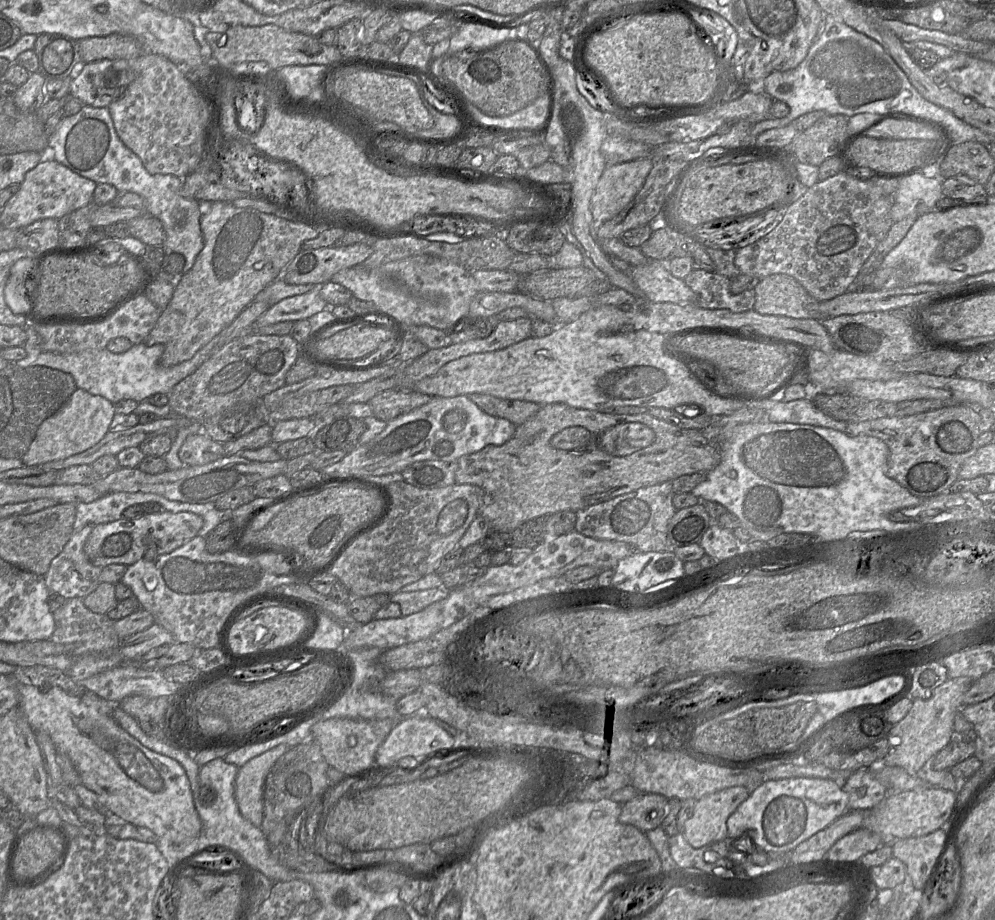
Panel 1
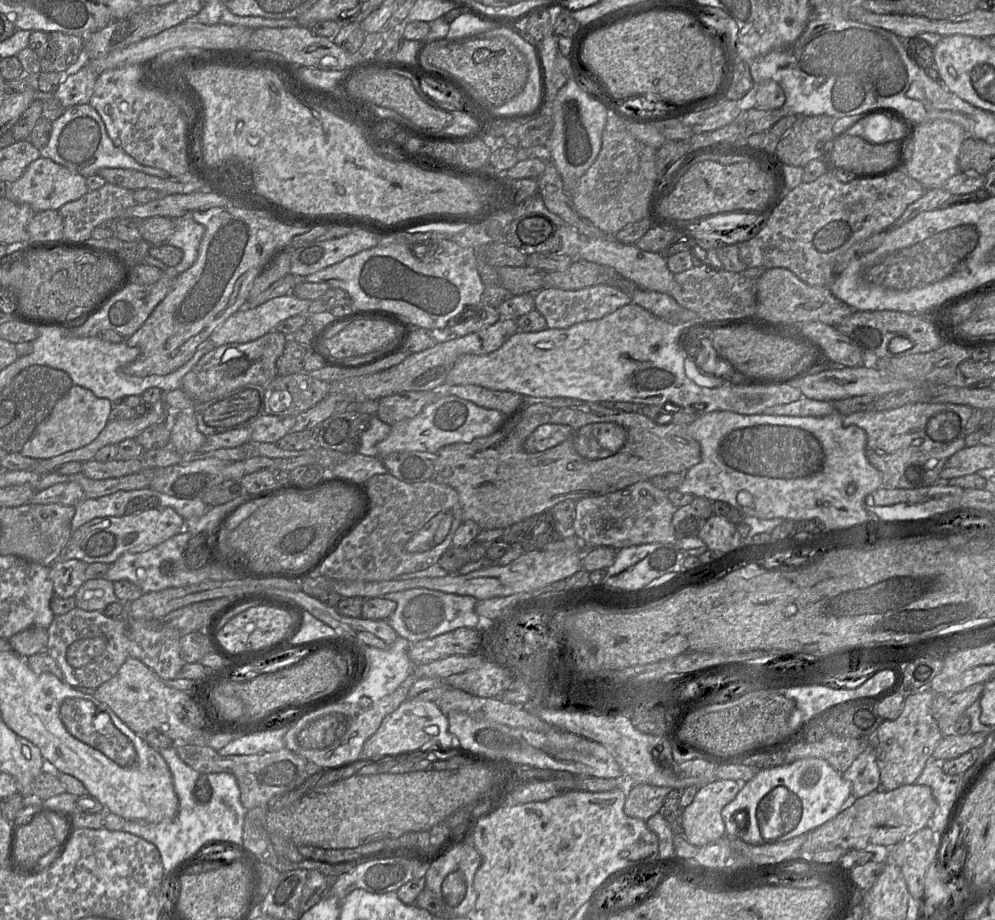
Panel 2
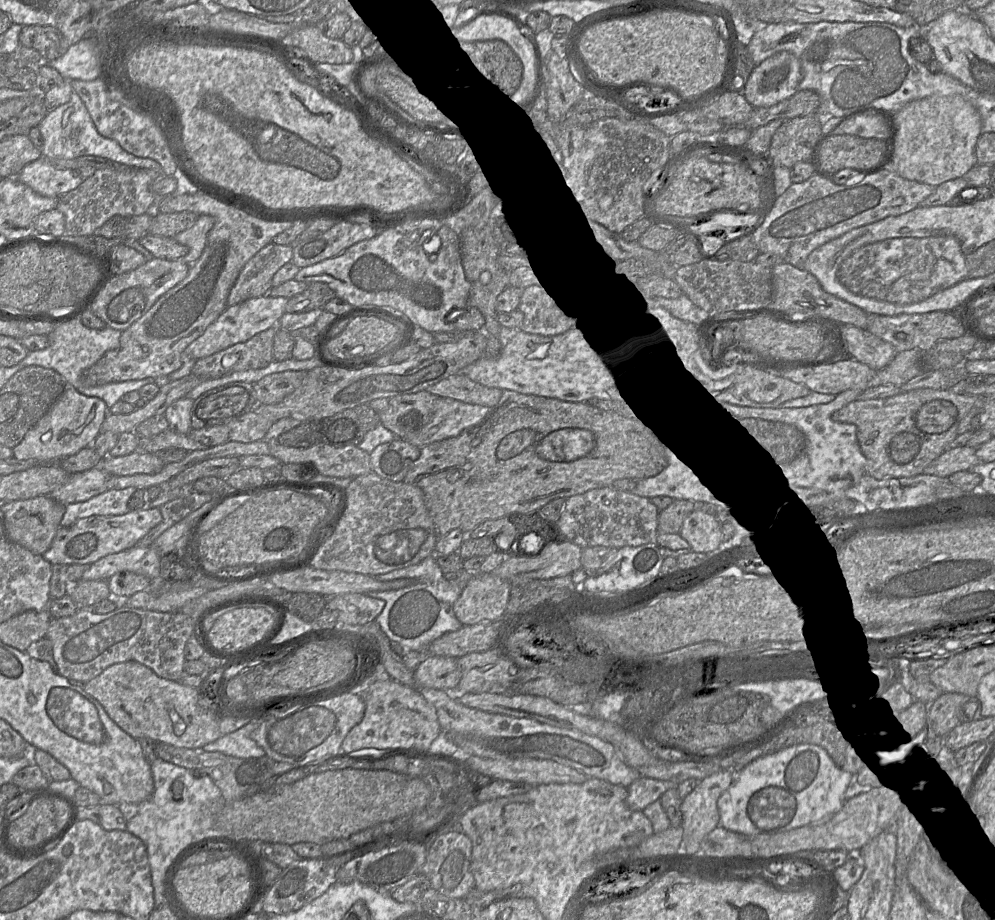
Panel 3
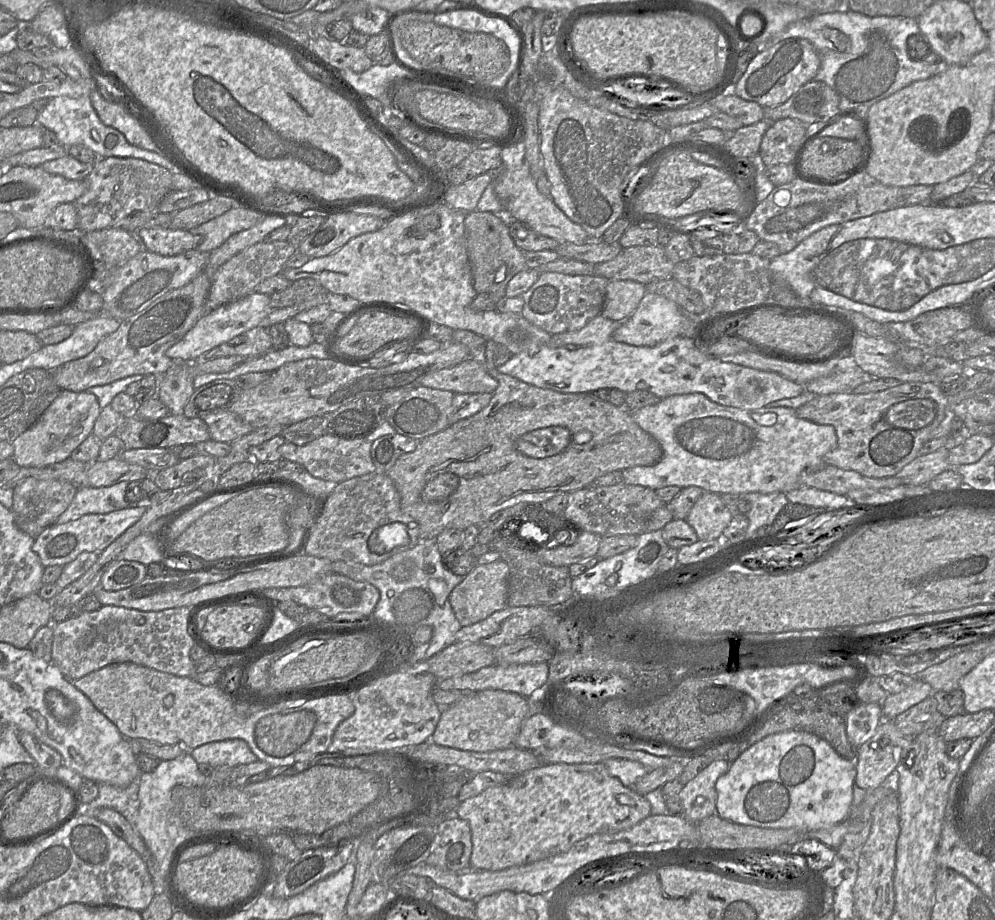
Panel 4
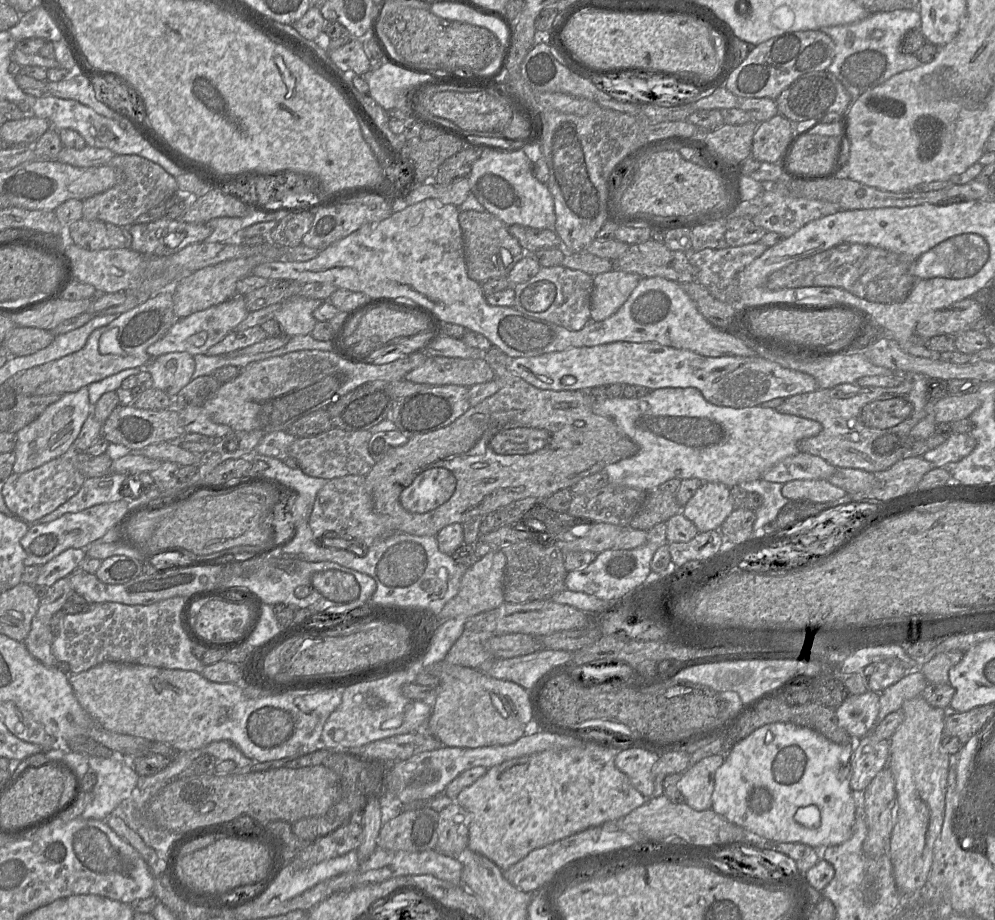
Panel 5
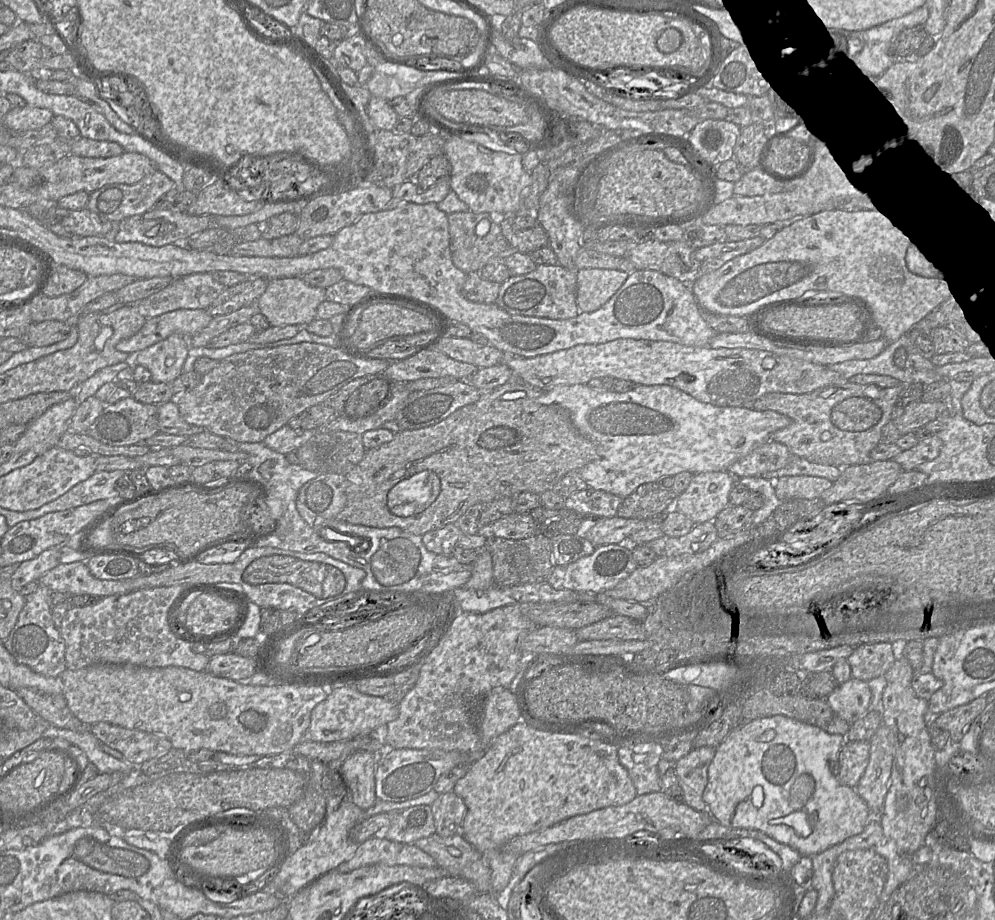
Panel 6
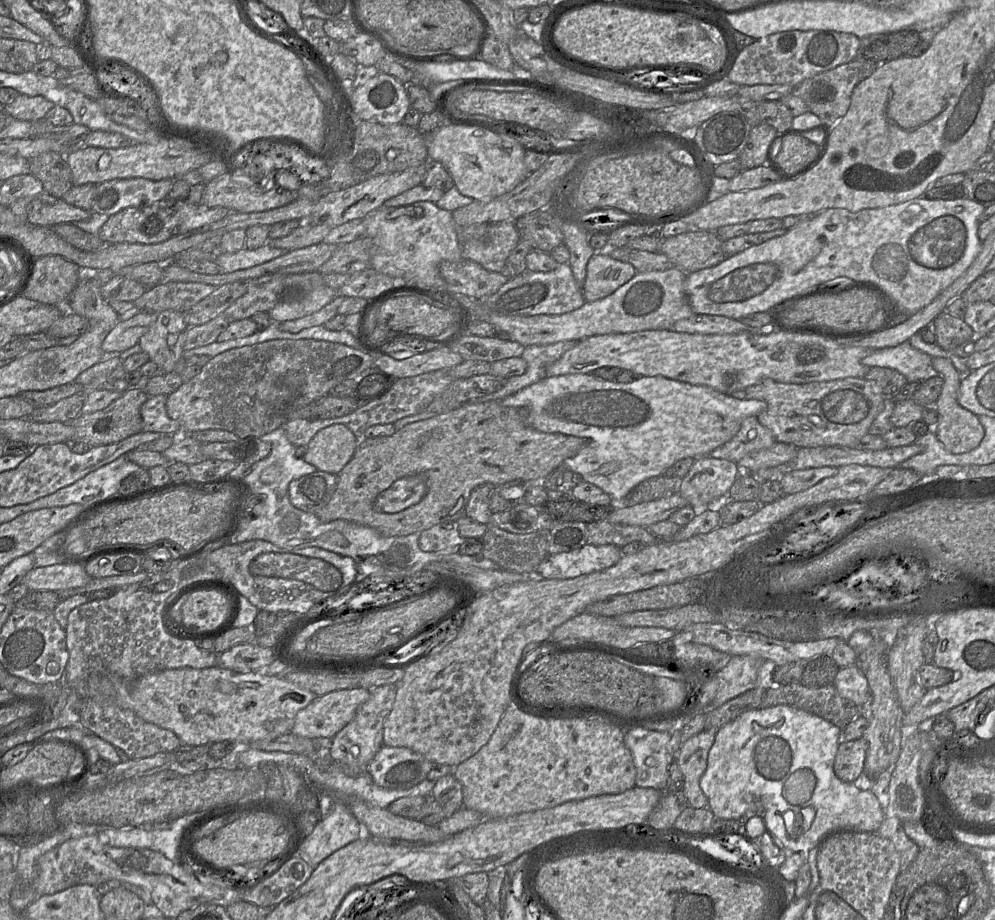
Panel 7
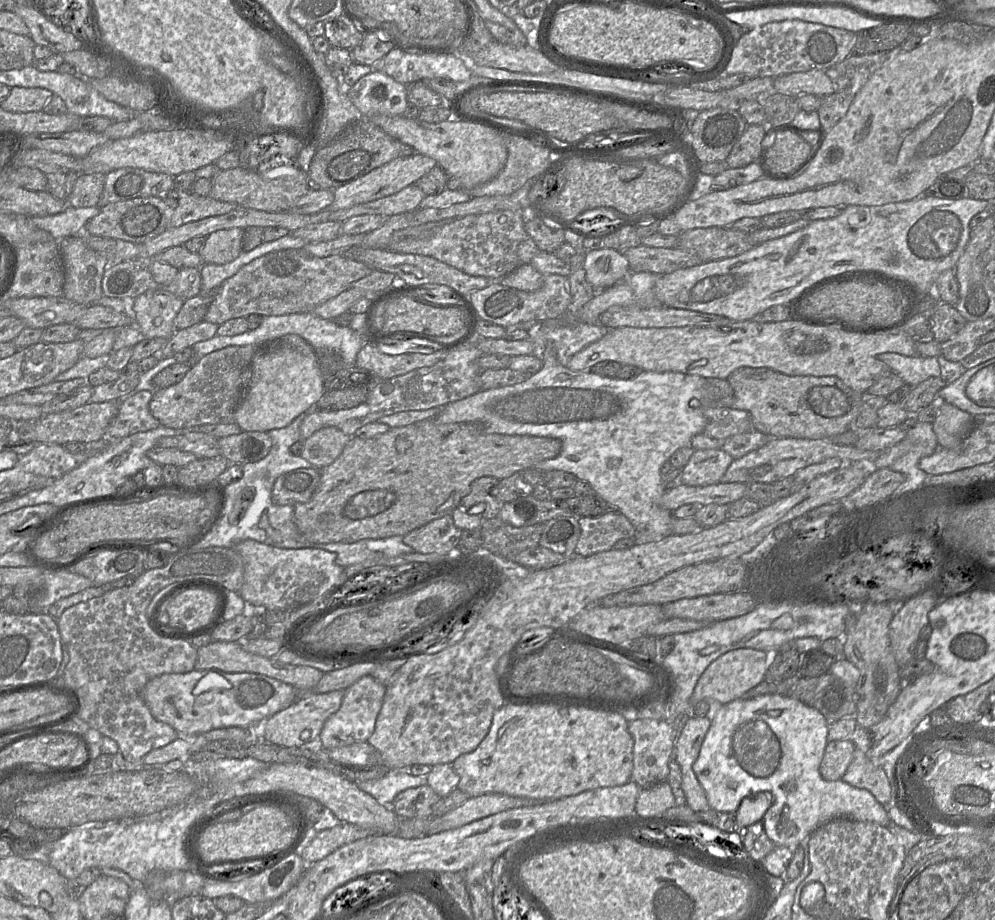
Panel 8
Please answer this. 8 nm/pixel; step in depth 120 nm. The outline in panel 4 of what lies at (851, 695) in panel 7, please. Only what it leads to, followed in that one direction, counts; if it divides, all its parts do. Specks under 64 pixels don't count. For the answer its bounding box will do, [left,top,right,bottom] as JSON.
[844,702,884,748]

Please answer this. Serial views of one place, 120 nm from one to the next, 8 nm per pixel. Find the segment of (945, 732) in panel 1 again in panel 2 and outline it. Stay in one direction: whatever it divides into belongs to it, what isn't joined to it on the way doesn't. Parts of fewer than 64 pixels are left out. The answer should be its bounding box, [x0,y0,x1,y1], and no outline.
[872,689,943,790]

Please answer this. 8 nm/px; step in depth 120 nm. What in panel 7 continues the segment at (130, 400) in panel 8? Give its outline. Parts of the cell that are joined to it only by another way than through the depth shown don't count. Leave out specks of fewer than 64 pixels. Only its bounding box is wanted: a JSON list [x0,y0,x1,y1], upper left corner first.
[141,395,180,435]

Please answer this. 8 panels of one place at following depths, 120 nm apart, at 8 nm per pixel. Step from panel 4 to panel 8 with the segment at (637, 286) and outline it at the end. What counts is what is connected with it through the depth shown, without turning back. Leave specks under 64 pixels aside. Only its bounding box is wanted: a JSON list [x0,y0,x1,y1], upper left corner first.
[585,248,630,290]

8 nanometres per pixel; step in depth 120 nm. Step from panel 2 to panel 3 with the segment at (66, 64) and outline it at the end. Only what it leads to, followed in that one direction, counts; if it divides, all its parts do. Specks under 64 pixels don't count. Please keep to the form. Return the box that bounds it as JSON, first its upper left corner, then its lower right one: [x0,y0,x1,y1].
[19,26,71,60]

